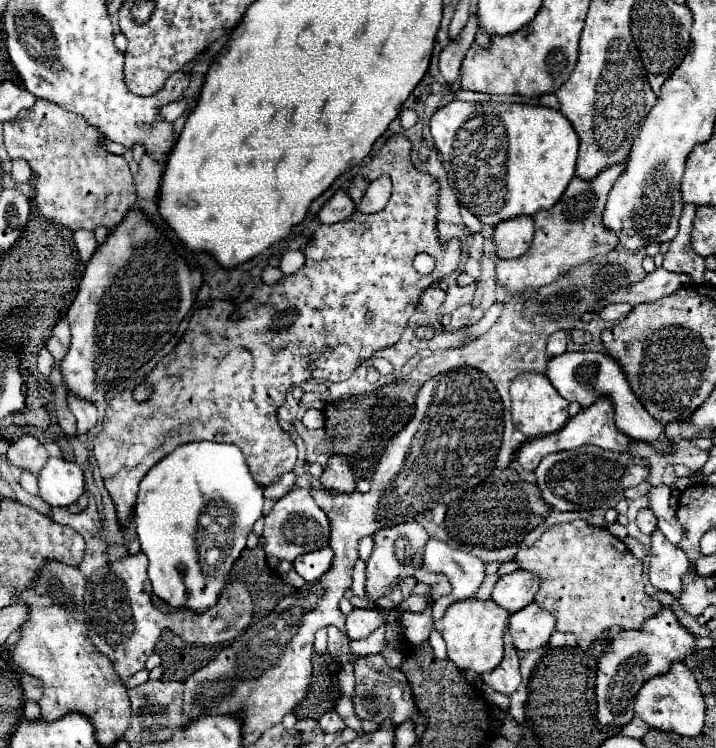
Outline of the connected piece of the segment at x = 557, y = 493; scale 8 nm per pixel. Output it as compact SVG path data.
M594 445L578 447L576 451L560 451L546 455L536 469L538 487L542 491L544 501L558 511L604 509L614 493L618 495L630 487L640 485L648 475L650 467L648 461L644 461L642 457L636 457L632 453L604 451Z

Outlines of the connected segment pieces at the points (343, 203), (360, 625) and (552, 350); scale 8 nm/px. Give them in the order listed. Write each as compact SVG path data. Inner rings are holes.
M336 191L334 197L318 211L318 221L330 225L330 223L344 221L352 213L354 213L354 203L348 197L348 193L346 191Z
M366 607L366 609L354 609L346 619L346 623L350 627L350 639L362 639L374 633L378 627L386 625L386 617L376 607Z
M564 331L552 333L550 339L548 339L548 347L546 347L548 357L556 357L556 355L564 353L564 351L566 351L566 341L568 341L568 337L566 337Z

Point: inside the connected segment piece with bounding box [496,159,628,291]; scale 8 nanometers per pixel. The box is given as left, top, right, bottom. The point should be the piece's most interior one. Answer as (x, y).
(572, 232)

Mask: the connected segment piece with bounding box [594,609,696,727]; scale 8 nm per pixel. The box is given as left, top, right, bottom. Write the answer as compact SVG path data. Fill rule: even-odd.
M662 609L656 617L648 619L640 631L616 633L596 663L596 719L600 725L624 727L634 717L634 697L642 683L650 677L662 675L670 669L672 661L684 659L694 653L692 637L674 617L670 609Z

